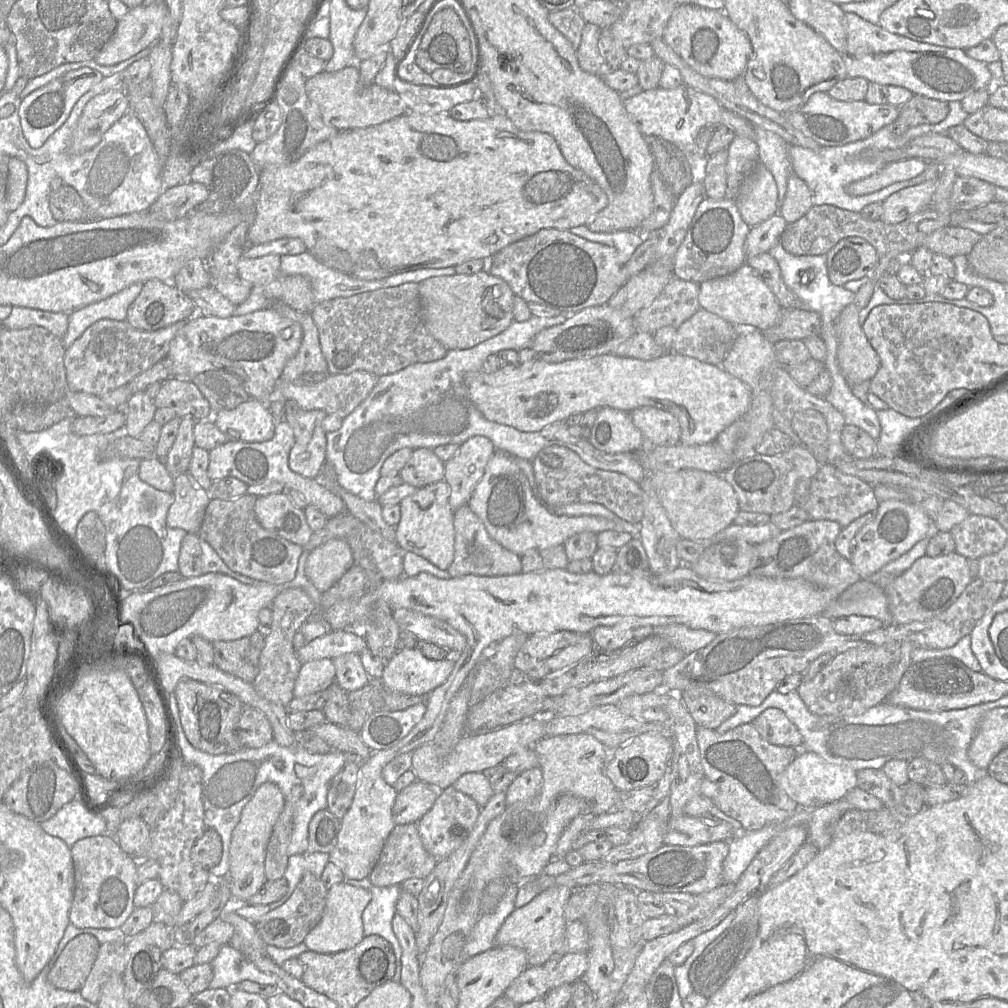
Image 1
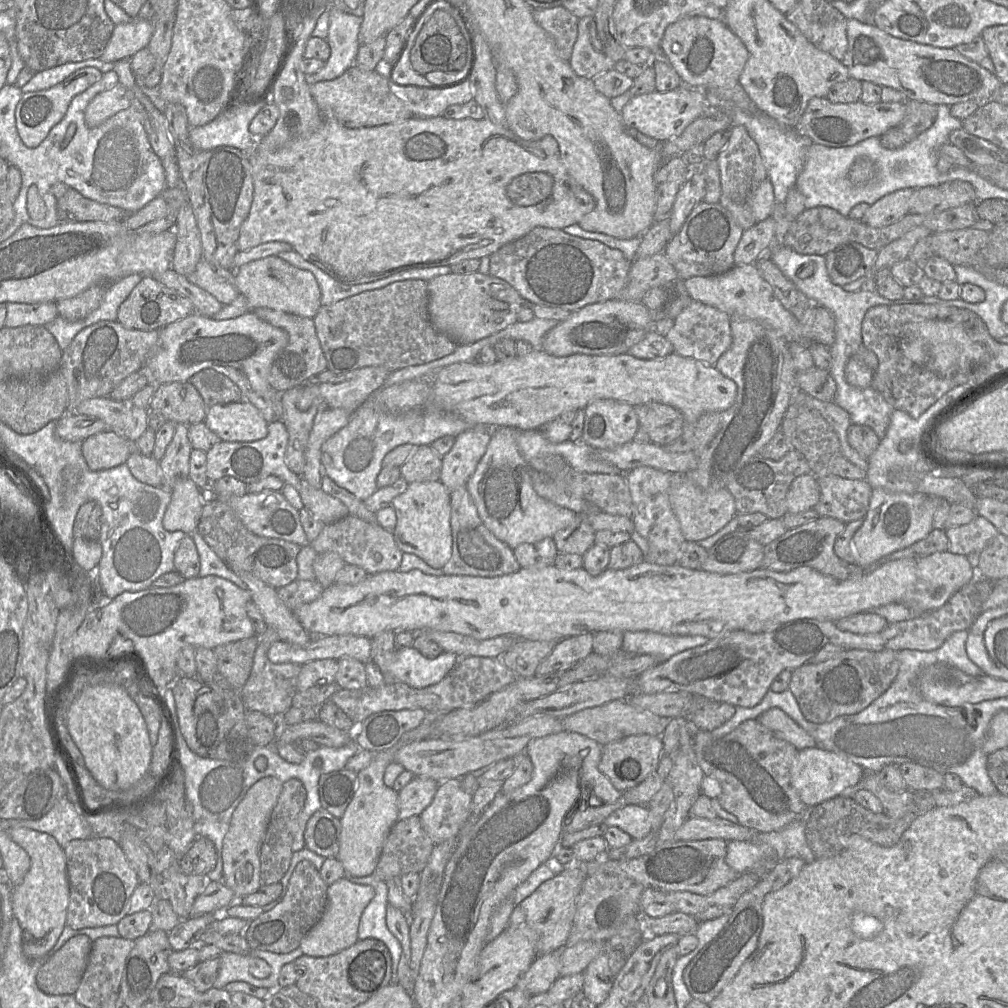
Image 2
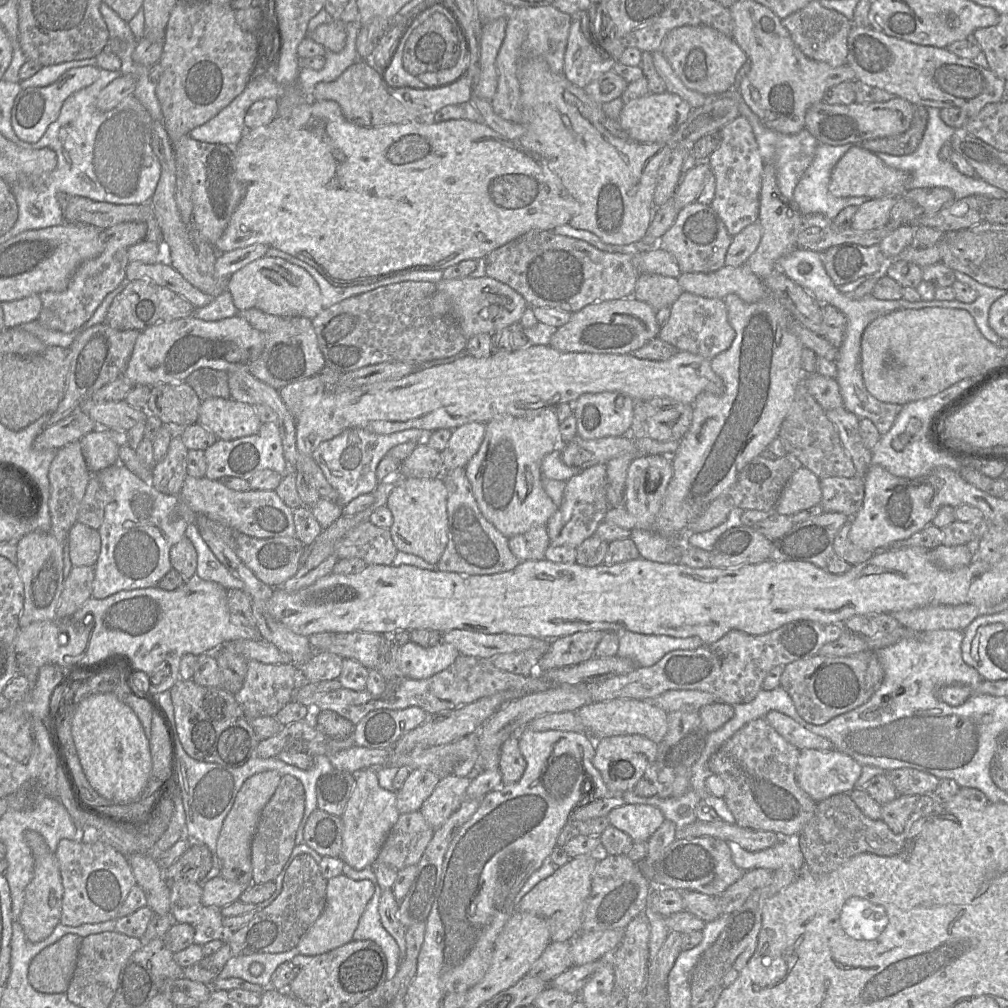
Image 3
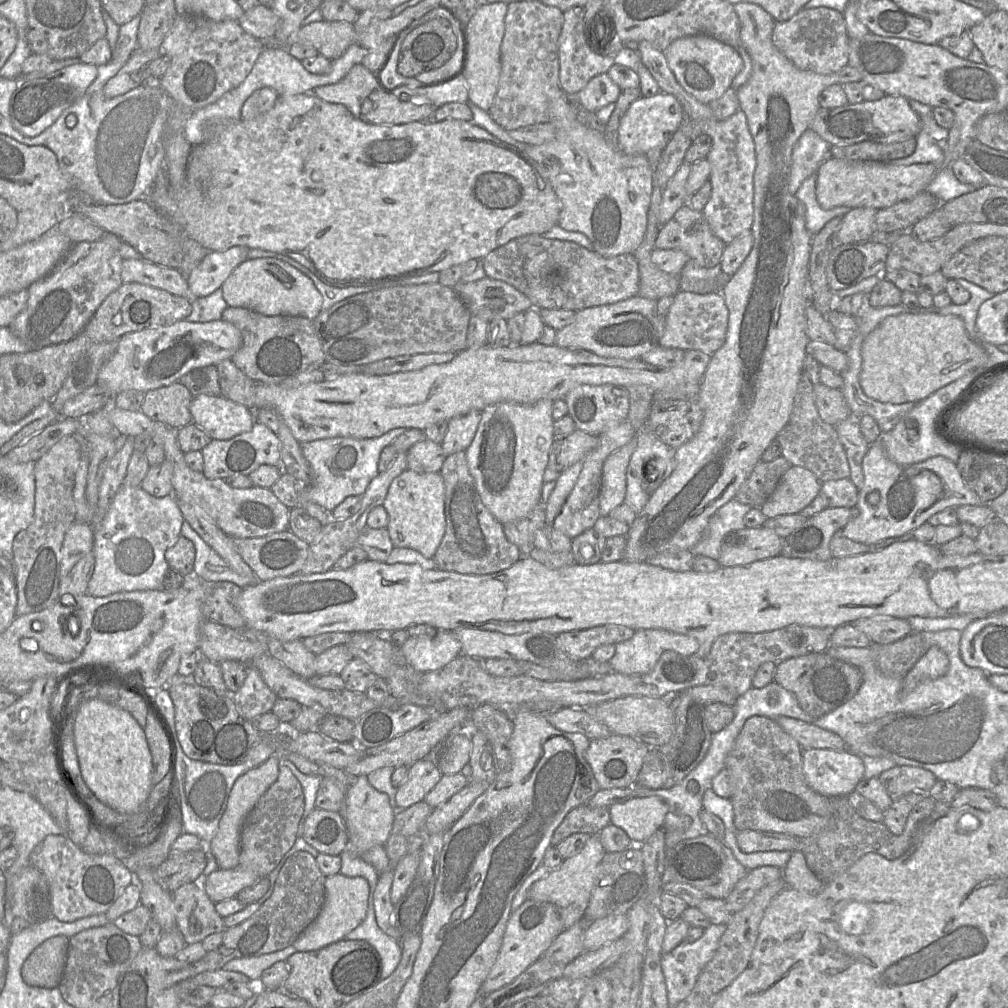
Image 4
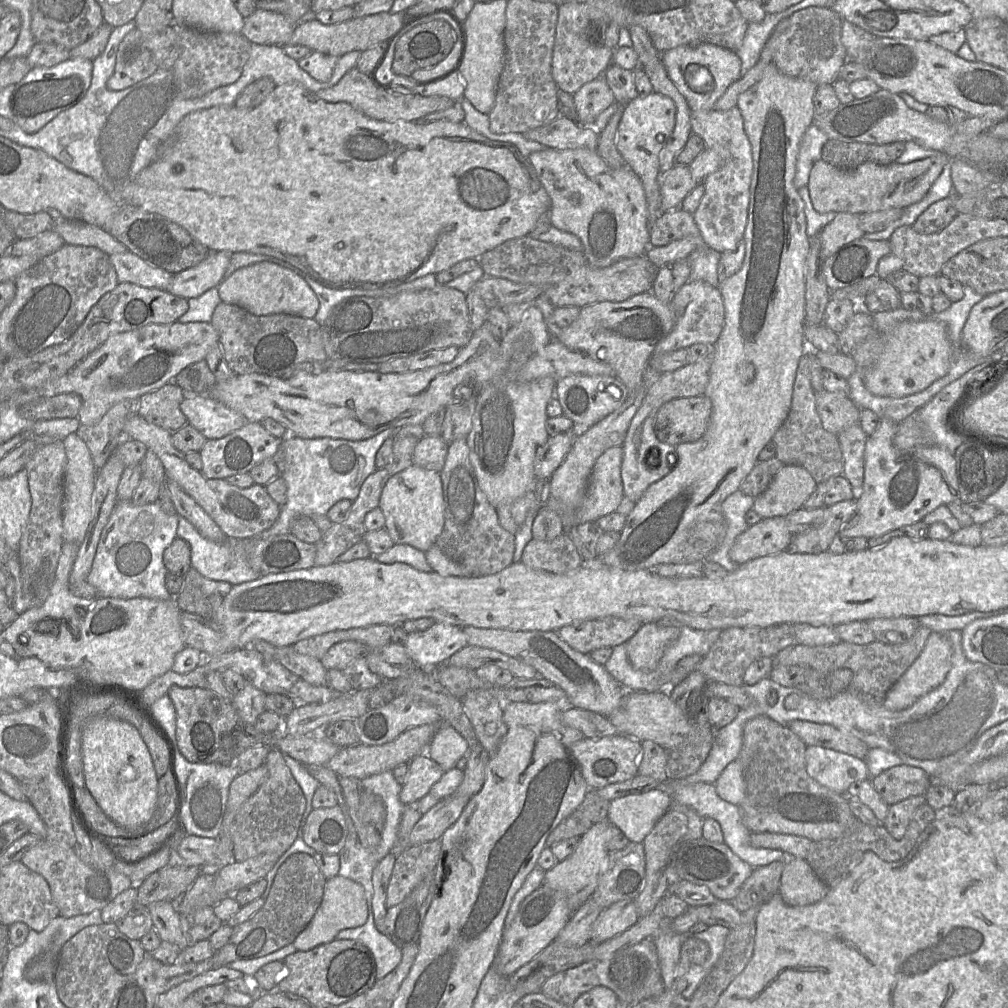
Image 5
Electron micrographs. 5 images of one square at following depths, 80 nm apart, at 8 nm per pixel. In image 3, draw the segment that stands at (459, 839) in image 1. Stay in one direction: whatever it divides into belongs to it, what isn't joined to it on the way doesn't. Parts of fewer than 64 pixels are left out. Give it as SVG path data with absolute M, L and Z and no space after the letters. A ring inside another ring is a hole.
M450 774L440 779L420 811L433 830L441 827L466 799L471 779Z

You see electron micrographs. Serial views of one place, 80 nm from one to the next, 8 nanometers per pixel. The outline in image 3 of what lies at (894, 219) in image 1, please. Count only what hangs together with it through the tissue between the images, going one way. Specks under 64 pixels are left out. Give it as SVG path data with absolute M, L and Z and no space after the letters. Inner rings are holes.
M894 197L868 199L858 207L850 226L855 230L869 231L887 225L896 200Z

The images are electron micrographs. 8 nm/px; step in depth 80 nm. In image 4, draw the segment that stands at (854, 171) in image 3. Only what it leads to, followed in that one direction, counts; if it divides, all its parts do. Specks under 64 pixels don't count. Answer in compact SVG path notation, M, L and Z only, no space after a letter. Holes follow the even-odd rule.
M828 157L816 172L816 197L825 210L838 206L870 207L880 210L925 191L938 169L931 163L896 166L881 161L848 161Z

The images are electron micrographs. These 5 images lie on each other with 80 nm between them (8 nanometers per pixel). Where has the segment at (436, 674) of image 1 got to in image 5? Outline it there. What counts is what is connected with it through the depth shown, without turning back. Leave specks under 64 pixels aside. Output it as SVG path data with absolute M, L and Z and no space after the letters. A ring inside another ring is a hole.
M435 622L424 631L409 633L405 649L417 667L439 668L467 645L467 637L462 628Z

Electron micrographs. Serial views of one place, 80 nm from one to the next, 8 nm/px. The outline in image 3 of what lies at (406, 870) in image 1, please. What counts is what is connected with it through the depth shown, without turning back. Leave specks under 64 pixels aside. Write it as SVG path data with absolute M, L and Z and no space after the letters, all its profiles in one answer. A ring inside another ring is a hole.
M420 810L400 814L375 862L383 863L396 871L417 865L433 833L434 830Z

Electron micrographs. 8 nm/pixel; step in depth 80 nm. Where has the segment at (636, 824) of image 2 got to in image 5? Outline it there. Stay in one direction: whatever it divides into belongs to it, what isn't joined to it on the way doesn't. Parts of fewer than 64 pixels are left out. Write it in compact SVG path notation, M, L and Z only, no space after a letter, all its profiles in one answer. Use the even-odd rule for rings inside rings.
M657 788L638 794L628 794L610 801L608 820L613 826L619 827L630 841L643 843L657 821L672 805L672 796Z

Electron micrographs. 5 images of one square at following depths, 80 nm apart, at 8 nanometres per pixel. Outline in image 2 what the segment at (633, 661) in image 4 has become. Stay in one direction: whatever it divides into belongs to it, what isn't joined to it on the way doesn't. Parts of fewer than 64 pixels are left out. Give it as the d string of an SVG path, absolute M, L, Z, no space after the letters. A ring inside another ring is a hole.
M625 631L621 651L629 654L649 654L659 662L675 654L704 645L709 641L700 635L666 635L652 631Z

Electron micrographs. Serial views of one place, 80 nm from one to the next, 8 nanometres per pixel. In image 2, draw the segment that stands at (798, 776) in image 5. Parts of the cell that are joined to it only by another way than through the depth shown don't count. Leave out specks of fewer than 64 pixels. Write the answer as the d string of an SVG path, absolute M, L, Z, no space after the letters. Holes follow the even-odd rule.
M758 719L742 722L730 733L716 738L711 732L694 731L694 751L704 775L715 778L721 785L718 801L723 809L737 817L739 824L760 832L778 831L806 815L809 808L802 802L791 785L790 770L798 750L777 738Z

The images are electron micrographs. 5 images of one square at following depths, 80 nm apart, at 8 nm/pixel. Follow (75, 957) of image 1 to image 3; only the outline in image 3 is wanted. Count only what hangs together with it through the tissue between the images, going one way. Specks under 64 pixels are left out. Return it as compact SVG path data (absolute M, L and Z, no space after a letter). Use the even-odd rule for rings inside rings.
M66 934L30 962L28 981L40 993L66 993L73 977L82 937Z

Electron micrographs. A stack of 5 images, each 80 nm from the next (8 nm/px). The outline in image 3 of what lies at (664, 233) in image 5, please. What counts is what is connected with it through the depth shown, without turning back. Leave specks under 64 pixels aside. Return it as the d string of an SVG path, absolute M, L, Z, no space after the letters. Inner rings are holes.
M695 201L679 210L673 225L660 238L657 247L676 258L681 273L709 273L725 266L732 238L716 211L710 205Z

